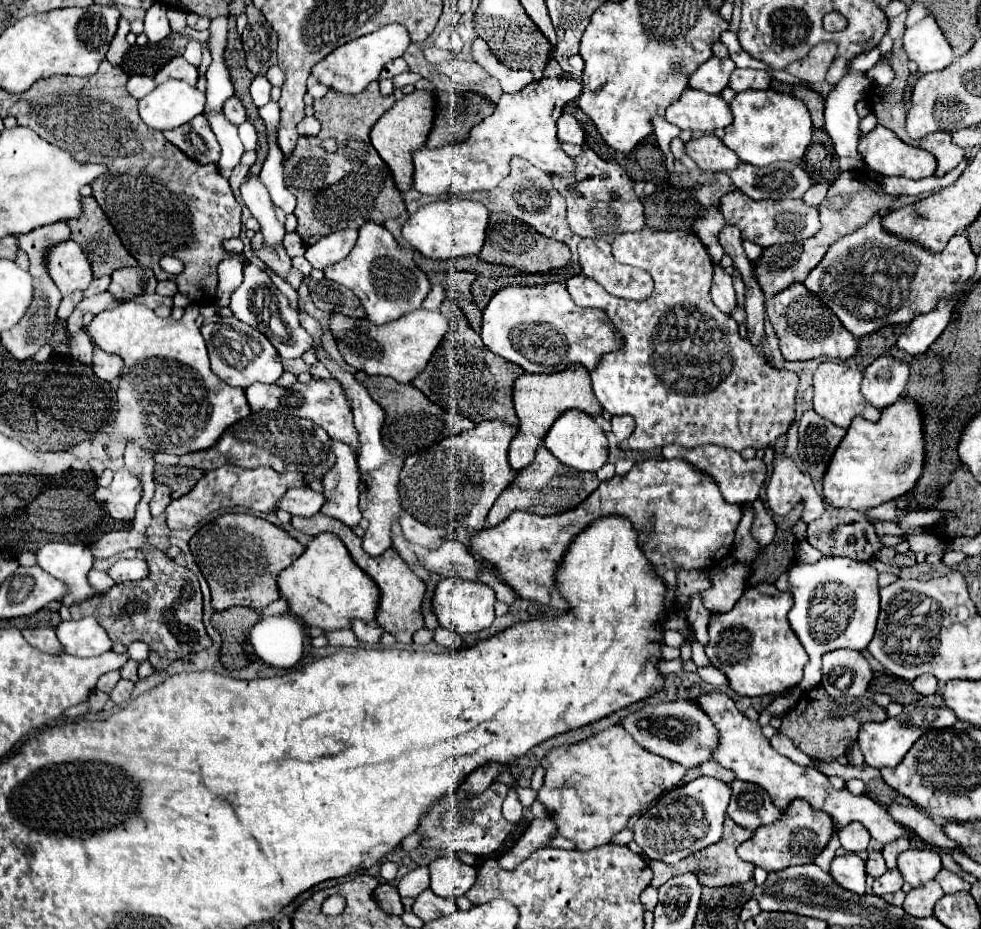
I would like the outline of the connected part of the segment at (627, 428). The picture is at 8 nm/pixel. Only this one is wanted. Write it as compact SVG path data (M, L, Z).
M615 415L615 417L611 419L611 425L613 425L613 433L615 433L617 441L629 439L629 435L631 435L633 429L635 429L635 421L633 421L633 417L629 417L629 415Z

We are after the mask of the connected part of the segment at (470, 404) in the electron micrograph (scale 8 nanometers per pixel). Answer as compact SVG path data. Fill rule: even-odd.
M445 299L441 313L447 317L451 329L433 353L425 371L419 373L411 383L439 407L459 413L475 423L481 423L485 419L501 419L509 425L517 425L519 419L513 409L513 383L525 371L519 365L491 353L483 345L481 337L469 327L469 321L457 303Z

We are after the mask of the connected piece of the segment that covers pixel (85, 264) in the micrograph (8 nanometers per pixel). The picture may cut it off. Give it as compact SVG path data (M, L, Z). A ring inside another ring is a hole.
M73 239L53 245L47 251L45 261L47 261L45 265L47 265L49 277L53 279L53 283L57 285L63 297L71 295L73 291L85 291L93 281L91 265L81 245L75 243Z

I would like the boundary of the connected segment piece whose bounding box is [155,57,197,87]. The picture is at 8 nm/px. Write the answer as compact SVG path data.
M175 57L173 61L169 61L157 75L155 75L155 81L157 83L163 83L167 79L181 79L181 81L187 81L189 85L195 87L197 83L197 67L189 65L183 57Z

